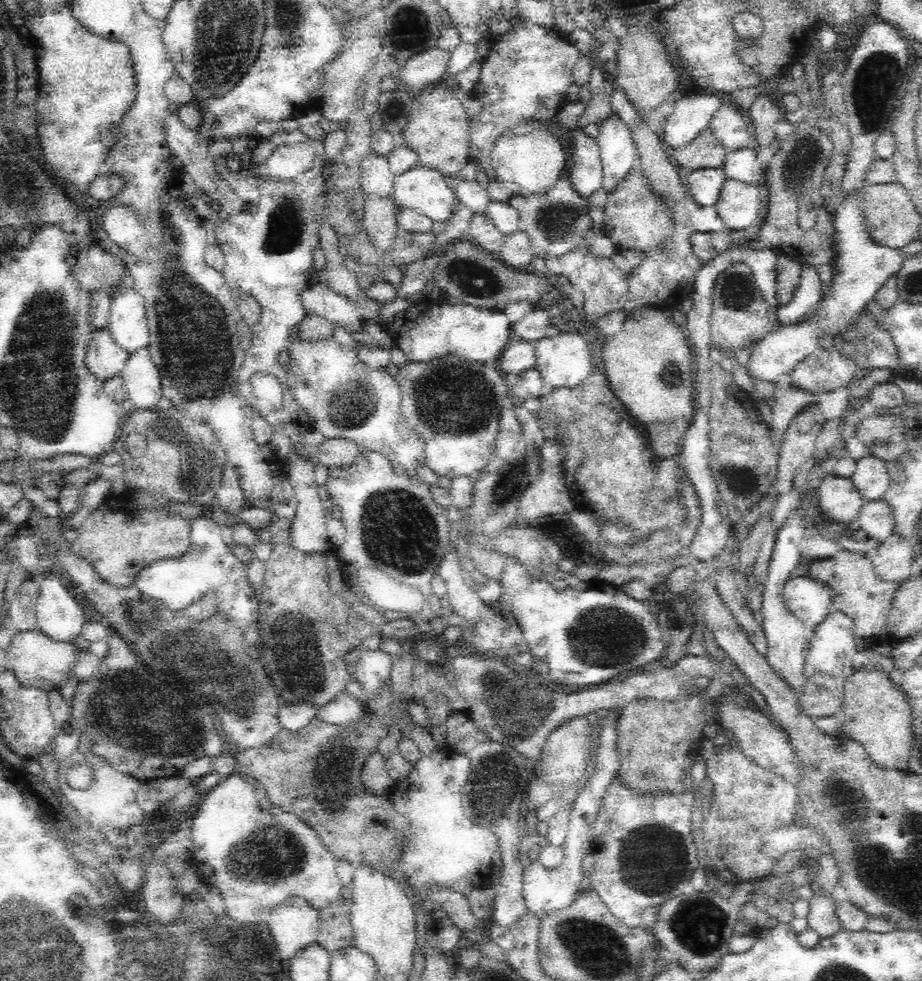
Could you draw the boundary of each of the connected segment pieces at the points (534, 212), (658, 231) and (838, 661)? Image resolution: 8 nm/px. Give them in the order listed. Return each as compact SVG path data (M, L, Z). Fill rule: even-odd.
M562 178L543 193L530 196L512 195L507 201L518 211L519 229L530 239L535 255L543 258L559 258L587 239L593 233L592 218L590 217L588 199L580 196L569 178Z
M641 170L630 171L617 189L607 193L600 233L608 236L616 248L625 247L646 252L664 246L672 230L674 230L674 219L666 201L662 201L662 197L658 197L650 189L650 183Z
M833 611L815 628L809 651L804 660L804 675L808 682L818 672L838 674L844 666L852 664L856 654L853 620L840 611Z

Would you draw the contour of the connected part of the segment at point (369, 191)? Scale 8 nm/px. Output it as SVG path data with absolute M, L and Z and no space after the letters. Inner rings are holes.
M371 150L360 163L359 181L361 189L367 196L389 196L393 189L394 173L389 167L388 156L378 153L376 150Z

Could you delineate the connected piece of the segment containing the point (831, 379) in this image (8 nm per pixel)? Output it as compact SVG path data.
M830 346L830 349L818 349L816 352L812 352L795 365L793 372L790 373L789 382L792 387L802 388L802 390L808 390L814 394L830 392L838 390L838 387L847 387L848 384L856 382L854 372L858 368L859 366L853 356L847 357L838 350L838 347Z

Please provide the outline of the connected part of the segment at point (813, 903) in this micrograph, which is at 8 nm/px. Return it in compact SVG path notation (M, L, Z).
M813 896L809 903L807 914L809 927L821 938L837 935L840 930L843 930L836 914L835 901L831 896Z

